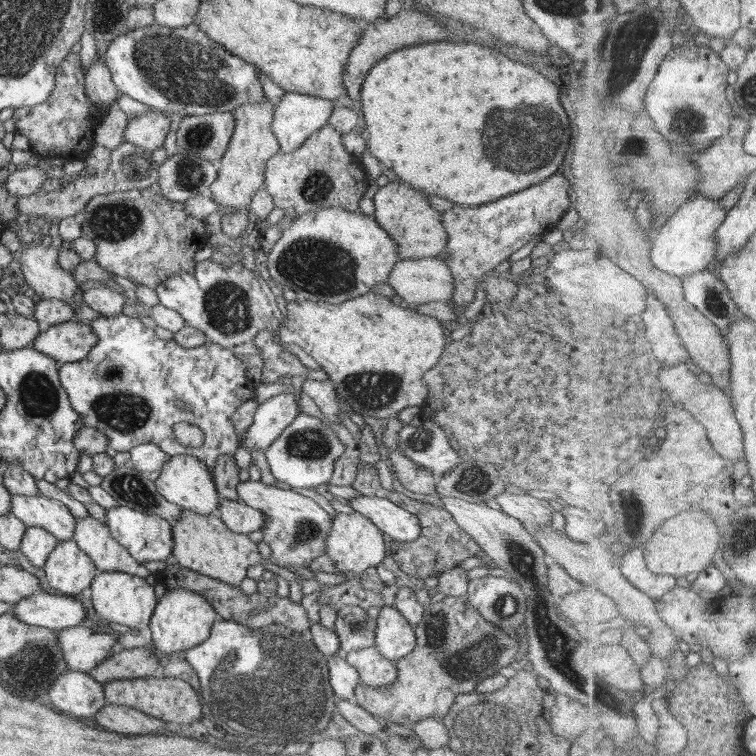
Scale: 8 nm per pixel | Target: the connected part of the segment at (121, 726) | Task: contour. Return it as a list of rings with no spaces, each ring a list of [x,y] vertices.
[[[110,702],[105,703],[94,717],[95,722],[102,725],[106,731],[124,732],[124,734],[158,732],[166,726],[166,721],[144,714],[138,709]]]

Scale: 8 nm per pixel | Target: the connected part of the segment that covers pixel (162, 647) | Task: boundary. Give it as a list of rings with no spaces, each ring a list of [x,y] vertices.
[[[187,588],[167,590],[158,599],[149,622],[147,636],[149,640],[153,641],[153,645],[158,652],[174,654],[174,652],[179,652],[180,650],[187,651],[189,648],[204,642],[205,638],[208,638],[212,625],[219,618],[216,613],[209,600],[196,591]]]

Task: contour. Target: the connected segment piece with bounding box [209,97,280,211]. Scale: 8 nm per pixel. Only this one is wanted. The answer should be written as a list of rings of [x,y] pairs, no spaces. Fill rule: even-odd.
[[[266,97],[262,102],[248,102],[235,108],[234,135],[231,137],[227,151],[217,162],[217,177],[209,186],[212,200],[218,208],[235,206],[238,211],[248,208],[252,195],[264,187],[265,166],[279,150],[279,143],[272,131],[273,105]]]

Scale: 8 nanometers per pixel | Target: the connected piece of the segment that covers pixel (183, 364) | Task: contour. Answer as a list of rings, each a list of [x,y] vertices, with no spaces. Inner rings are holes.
[[[123,313],[115,317],[100,317],[90,325],[98,335],[96,346],[78,362],[60,364],[59,379],[67,392],[72,408],[80,415],[86,426],[97,428],[109,438],[109,448],[118,452],[128,452],[144,443],[158,444],[168,457],[187,454],[199,458],[208,472],[214,472],[216,460],[223,454],[234,457],[239,441],[235,426],[229,420],[236,409],[255,398],[256,384],[248,379],[246,365],[231,350],[206,340],[200,346],[184,348],[174,339],[160,339],[154,329],[146,327],[140,319]],[[182,400],[190,404],[190,412],[180,410],[174,402]],[[188,422],[204,430],[206,440],[201,446],[183,446],[174,436],[174,424]]]

